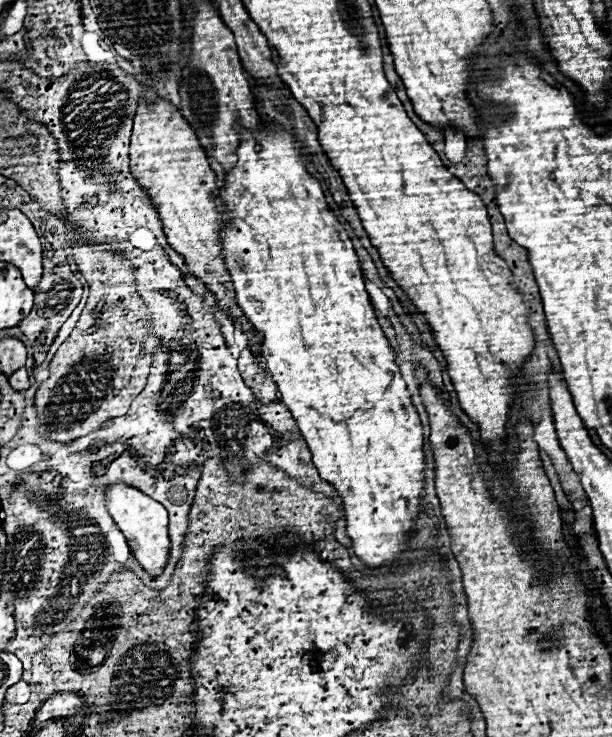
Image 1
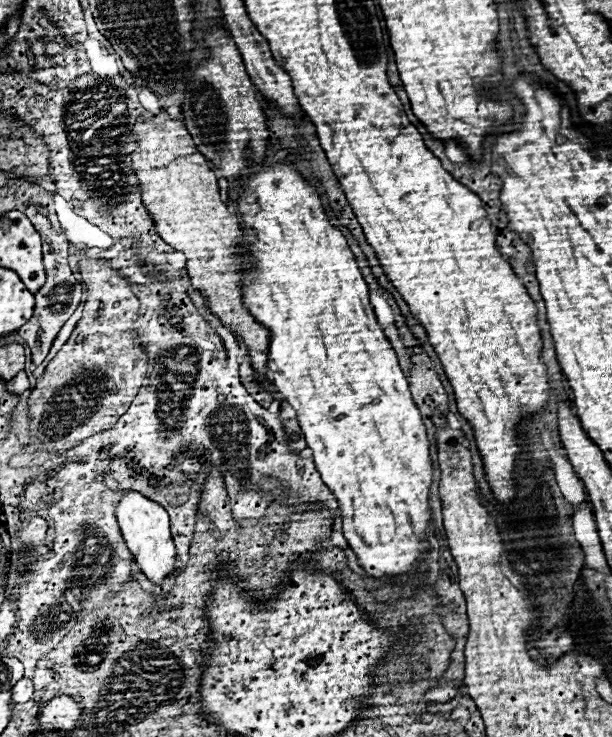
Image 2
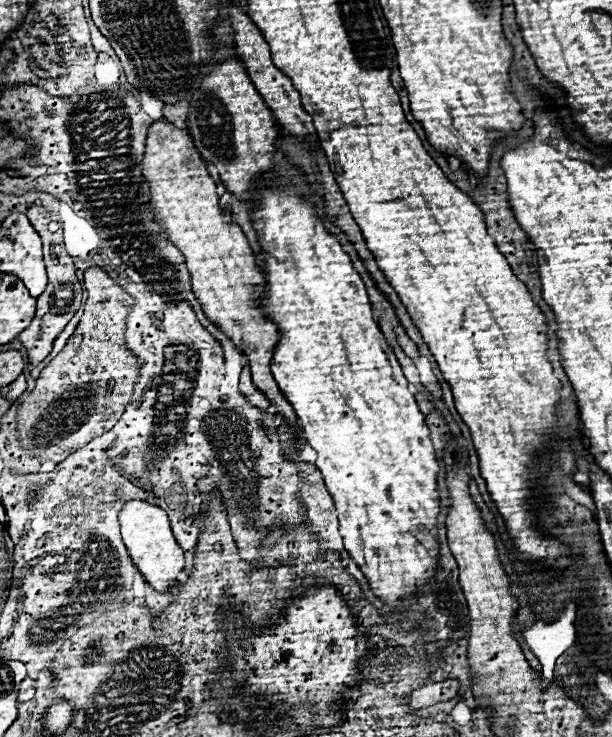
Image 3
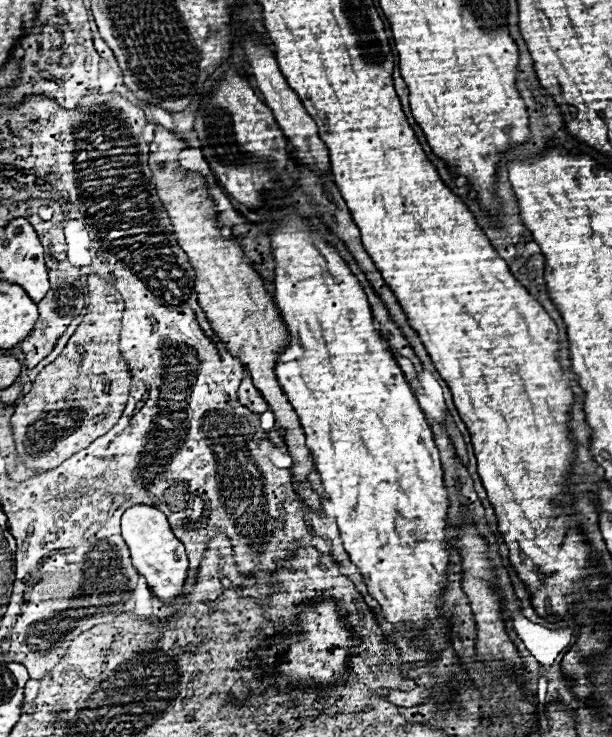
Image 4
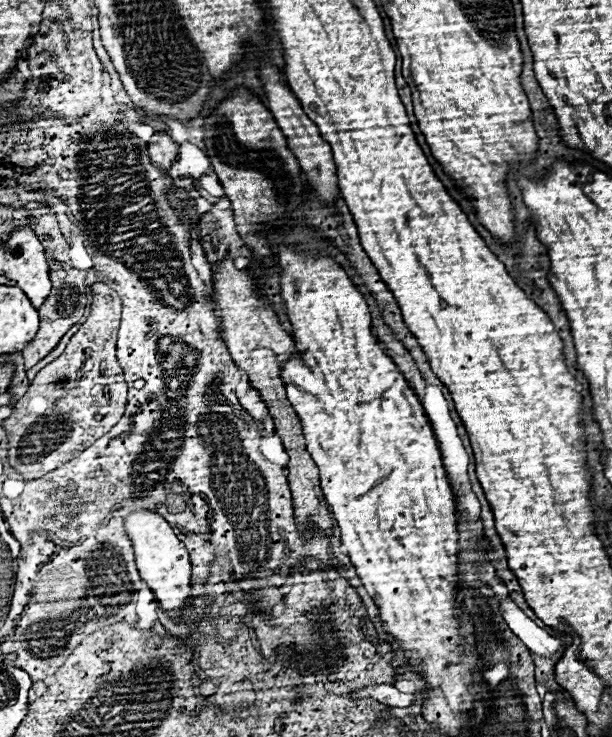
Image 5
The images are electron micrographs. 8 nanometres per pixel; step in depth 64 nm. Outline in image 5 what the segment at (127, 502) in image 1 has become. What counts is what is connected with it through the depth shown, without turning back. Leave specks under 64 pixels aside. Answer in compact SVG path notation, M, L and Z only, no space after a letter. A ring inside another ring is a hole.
M142 510L142 512L130 514L126 518L126 532L132 540L132 546L134 546L134 552L136 552L136 566L138 566L138 572L140 572L142 580L156 594L162 610L176 624L184 622L186 620L186 610L190 610L192 598L194 598L192 586L190 586L192 566L190 566L188 550L176 538L170 524L156 512Z

